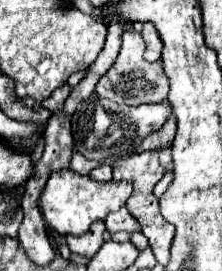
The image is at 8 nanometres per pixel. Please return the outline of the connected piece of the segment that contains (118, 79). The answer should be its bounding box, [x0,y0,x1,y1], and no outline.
[96,29,168,105]

